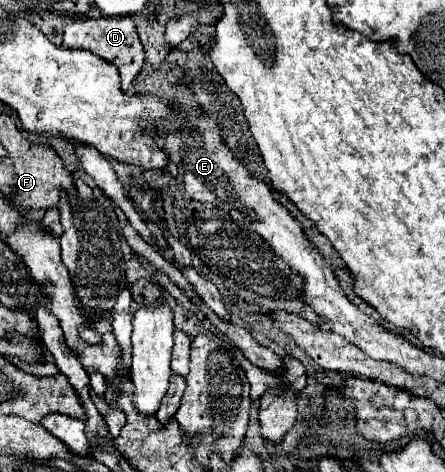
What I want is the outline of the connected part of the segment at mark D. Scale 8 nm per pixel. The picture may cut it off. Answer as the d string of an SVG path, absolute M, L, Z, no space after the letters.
M100 17L100 19L76 19L64 29L64 47L66 49L86 49L100 59L112 63L120 73L120 89L126 93L130 83L142 71L144 49L136 31L136 25L130 17Z

